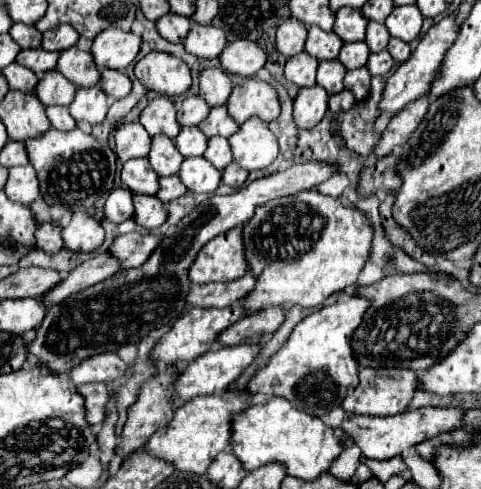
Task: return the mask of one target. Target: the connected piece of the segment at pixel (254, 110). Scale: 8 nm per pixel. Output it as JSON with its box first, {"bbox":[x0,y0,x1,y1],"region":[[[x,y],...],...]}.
{"bbox":[228,78,280,124],"region":[[[246,78],[232,90],[228,114],[236,120],[236,124],[246,122],[250,116],[258,116],[262,122],[272,122],[280,114],[278,94],[270,84],[256,78]]]}

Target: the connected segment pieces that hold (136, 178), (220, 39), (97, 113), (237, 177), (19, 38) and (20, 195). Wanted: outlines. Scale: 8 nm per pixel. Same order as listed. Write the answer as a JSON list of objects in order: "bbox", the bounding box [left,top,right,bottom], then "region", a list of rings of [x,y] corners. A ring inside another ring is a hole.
[{"bbox":[122,158,158,194],"region":[[[134,158],[122,168],[122,184],[134,194],[156,194],[158,174],[150,168],[148,158]]]},{"bbox":[184,24,228,58],"region":[[[192,24],[184,40],[186,50],[198,58],[216,58],[226,48],[226,44],[228,42],[226,42],[226,34],[222,32],[222,28],[216,28],[212,24],[208,26]]]},{"bbox":[70,84,110,124],"region":[[[96,84],[94,88],[78,88],[76,98],[70,104],[70,114],[74,116],[76,122],[90,122],[90,124],[100,124],[106,118],[110,104],[108,96],[102,92],[102,88]]]},{"bbox":[222,164,248,188],"region":[[[228,164],[226,170],[222,172],[222,182],[228,184],[228,186],[234,186],[234,188],[240,188],[248,178],[248,170],[244,170],[242,166],[238,164]]]},{"bbox":[10,24,42,48],"region":[[[12,24],[10,36],[18,42],[20,48],[38,48],[42,42],[42,34],[36,30],[36,26],[28,24]]]},{"bbox":[4,164,40,206],"region":[[[30,164],[10,168],[8,182],[6,182],[4,190],[6,190],[6,194],[8,194],[10,200],[20,202],[24,206],[30,206],[40,196],[38,178],[36,178],[34,168]]]}]

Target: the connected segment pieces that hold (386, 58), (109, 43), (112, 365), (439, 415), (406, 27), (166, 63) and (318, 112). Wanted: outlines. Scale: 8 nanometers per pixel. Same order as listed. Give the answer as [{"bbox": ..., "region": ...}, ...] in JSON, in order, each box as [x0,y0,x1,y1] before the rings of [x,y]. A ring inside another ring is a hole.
[{"bbox":[366,50,394,76],"region":[[[382,50],[378,54],[370,54],[366,68],[370,70],[372,76],[380,76],[380,74],[388,74],[392,70],[392,64],[394,64],[394,60],[392,60],[390,52]]]},{"bbox":[92,28,142,70],"region":[[[106,28],[94,38],[92,56],[100,70],[124,70],[140,52],[142,38],[120,28]]]},{"bbox":[70,352,128,386],"region":[[[102,352],[98,356],[90,356],[90,360],[84,360],[78,364],[78,368],[70,370],[70,380],[76,386],[88,384],[88,382],[112,382],[116,378],[122,378],[126,374],[128,366],[122,362],[114,352]]]},{"bbox":[340,408,464,460],"region":[[[418,408],[394,416],[350,416],[340,426],[340,430],[354,440],[354,444],[364,452],[364,456],[372,460],[388,460],[430,436],[456,428],[458,422],[462,422],[462,414],[464,412],[460,408]]]},{"bbox":[386,6,422,42],"region":[[[396,6],[392,14],[386,18],[386,28],[390,36],[400,38],[404,42],[412,42],[418,38],[422,28],[422,14],[418,12],[418,6]]]},{"bbox":[134,50,192,96],"region":[[[152,50],[136,64],[134,74],[146,88],[164,96],[180,96],[192,84],[186,62],[168,52]]]},{"bbox":[294,86,328,128],"region":[[[322,86],[302,88],[294,100],[294,120],[298,128],[314,128],[328,112],[328,92]]]}]

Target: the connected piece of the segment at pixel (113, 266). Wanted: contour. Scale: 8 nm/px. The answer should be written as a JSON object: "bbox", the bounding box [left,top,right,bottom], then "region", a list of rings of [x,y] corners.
{"bbox":[40,252,118,308],"region":[[[108,252],[98,254],[86,262],[82,262],[78,268],[74,268],[66,280],[58,282],[58,286],[54,286],[50,292],[46,292],[46,296],[40,298],[42,304],[46,304],[46,308],[64,302],[68,296],[90,288],[110,276],[114,276],[118,272],[118,260],[114,260]]]}

